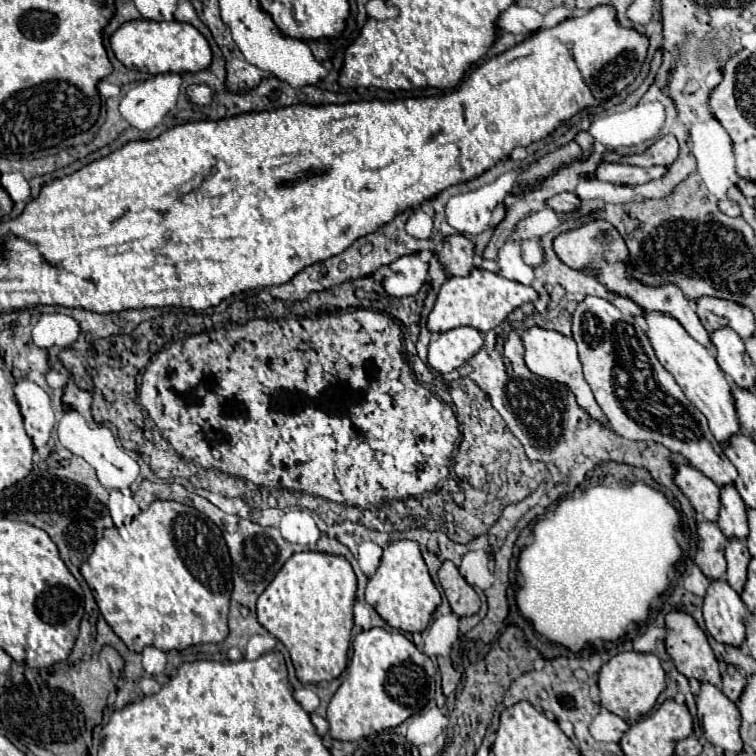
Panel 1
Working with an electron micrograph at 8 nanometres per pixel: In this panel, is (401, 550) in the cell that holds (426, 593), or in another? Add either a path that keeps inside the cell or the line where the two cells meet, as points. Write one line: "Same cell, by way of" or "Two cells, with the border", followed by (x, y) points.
Same cell, by way of (419, 578), (419, 565)

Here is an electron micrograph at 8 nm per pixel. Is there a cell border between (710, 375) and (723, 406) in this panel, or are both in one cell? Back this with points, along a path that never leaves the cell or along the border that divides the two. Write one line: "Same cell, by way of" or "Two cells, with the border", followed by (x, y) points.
Same cell, by way of (714, 391)

